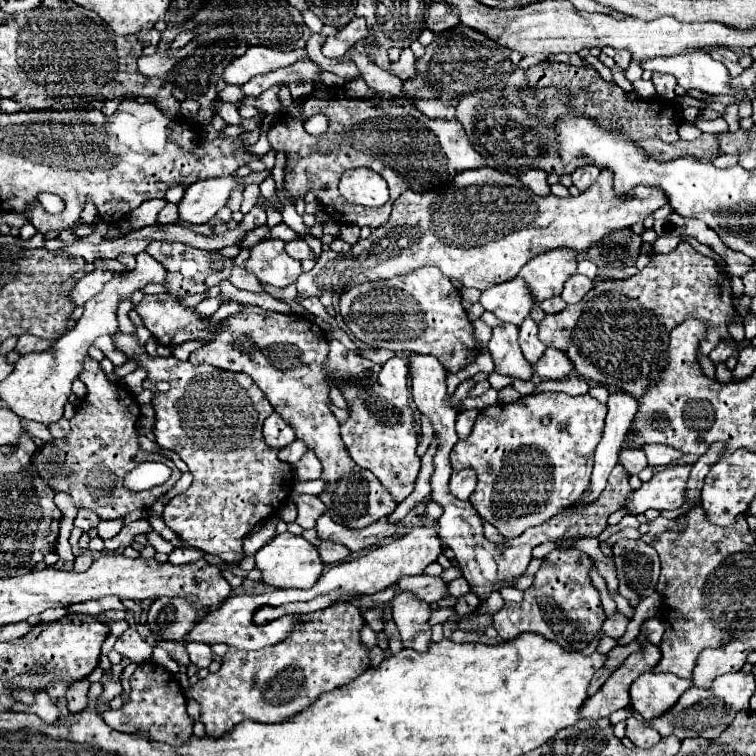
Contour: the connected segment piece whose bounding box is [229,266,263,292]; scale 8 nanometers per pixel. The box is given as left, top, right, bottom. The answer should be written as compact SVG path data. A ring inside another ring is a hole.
M235 266L233 274L229 278L229 282L241 290L251 290L251 292L263 292L263 288L259 286L257 278L253 278L243 266Z

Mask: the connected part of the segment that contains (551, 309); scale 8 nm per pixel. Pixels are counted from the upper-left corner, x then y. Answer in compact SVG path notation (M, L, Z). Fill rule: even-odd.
M555 296L555 298L549 298L549 300L541 302L541 308L543 308L543 312L545 312L545 314L557 314L557 312L565 310L565 308L567 308L567 304L565 304L559 296Z

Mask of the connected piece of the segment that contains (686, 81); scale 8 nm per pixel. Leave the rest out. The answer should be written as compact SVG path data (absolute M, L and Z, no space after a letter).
M687 50L685 54L669 58L647 58L645 62L641 62L641 68L651 72L673 74L679 86L683 86L685 90L697 88L707 94L733 94L749 102L743 92L737 92L727 86L731 78L729 72L721 62L713 60L707 50Z

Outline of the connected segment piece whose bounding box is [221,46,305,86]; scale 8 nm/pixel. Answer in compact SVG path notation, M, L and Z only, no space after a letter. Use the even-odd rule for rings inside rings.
M249 46L247 54L235 58L235 62L231 62L223 70L221 78L225 80L225 84L243 86L253 76L291 66L295 60L299 60L303 56L305 56L305 50L281 52L281 50L273 50L273 48L265 48L265 46Z

